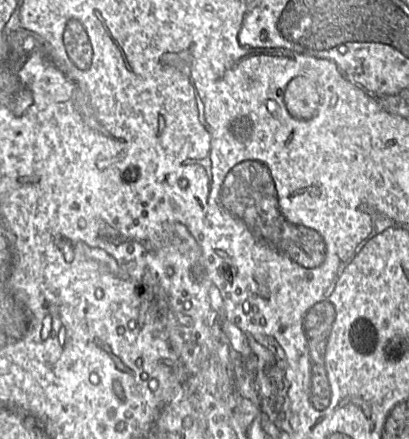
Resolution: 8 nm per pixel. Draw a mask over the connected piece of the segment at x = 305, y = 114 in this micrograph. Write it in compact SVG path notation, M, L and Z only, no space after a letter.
M296 76L286 86L284 103L292 117L298 120L309 120L318 111L320 95L309 78Z

